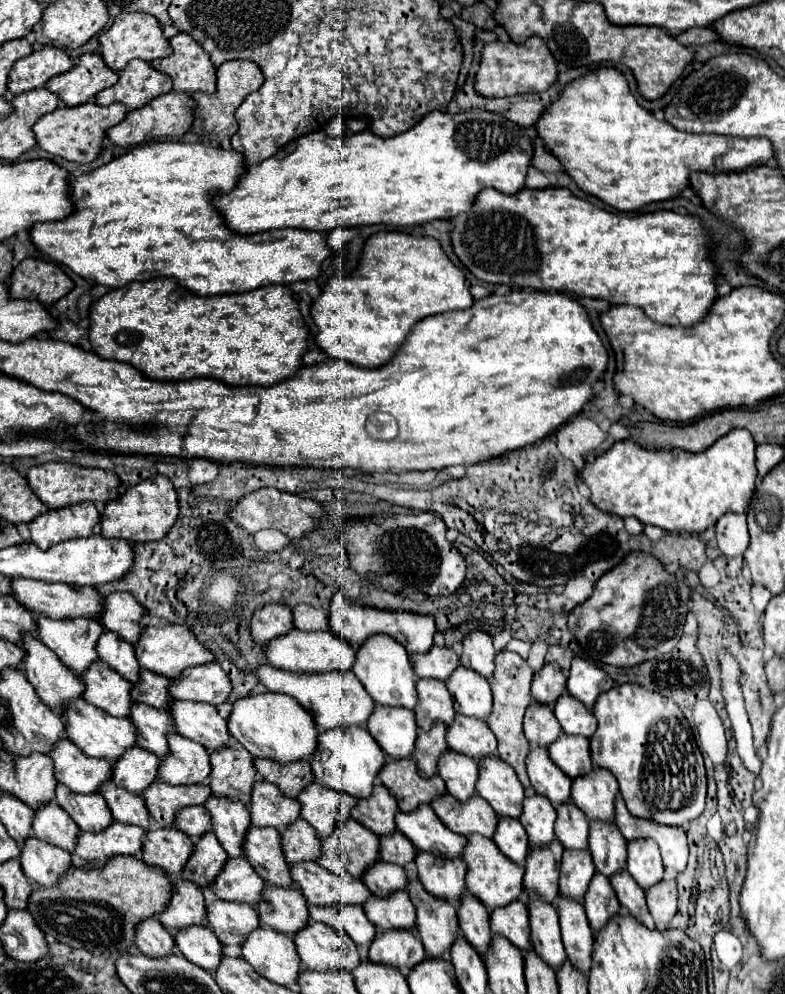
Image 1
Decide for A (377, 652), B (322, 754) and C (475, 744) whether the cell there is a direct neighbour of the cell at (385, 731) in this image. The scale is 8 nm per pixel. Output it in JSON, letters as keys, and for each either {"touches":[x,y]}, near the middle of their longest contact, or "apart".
{"A":{"touches":[394,706]},"B":{"touches":[376,742]},"C":"apart"}

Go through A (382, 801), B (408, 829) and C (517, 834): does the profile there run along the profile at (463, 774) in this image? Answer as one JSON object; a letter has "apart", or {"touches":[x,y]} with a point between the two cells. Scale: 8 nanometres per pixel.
{"A":"apart","B":"apart","C":"apart"}

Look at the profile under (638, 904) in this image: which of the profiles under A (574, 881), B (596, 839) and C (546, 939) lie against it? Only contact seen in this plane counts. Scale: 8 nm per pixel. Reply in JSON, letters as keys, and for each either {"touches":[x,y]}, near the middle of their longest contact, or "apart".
{"A":"apart","B":{"touches":[617,873]},"C":"apart"}

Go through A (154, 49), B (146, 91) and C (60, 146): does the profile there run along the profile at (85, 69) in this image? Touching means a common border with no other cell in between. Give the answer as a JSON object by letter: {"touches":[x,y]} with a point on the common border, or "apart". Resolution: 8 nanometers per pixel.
{"A":{"touches":[106,64]},"B":{"touches":[107,87]},"C":{"touches":[76,105]}}

